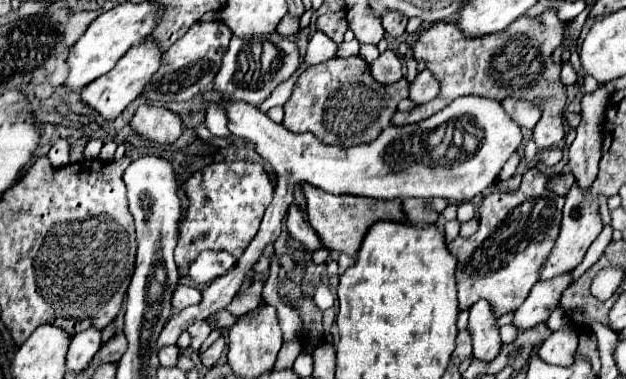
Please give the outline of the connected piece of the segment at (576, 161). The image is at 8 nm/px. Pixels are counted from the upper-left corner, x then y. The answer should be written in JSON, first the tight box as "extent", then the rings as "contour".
{"extent":[569,86,609,190],"contour":[[[599,86],[593,94],[585,94],[581,100],[581,124],[575,128],[577,136],[569,146],[569,170],[575,176],[575,184],[581,190],[589,190],[601,160],[603,118],[609,104],[609,92]]]}

